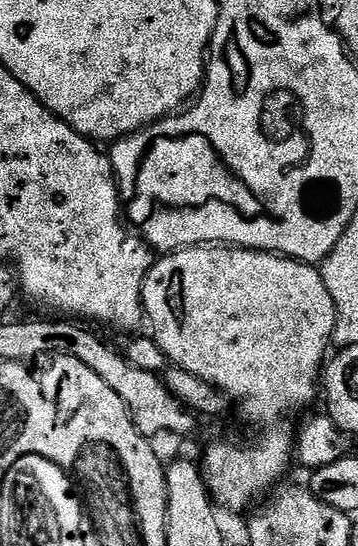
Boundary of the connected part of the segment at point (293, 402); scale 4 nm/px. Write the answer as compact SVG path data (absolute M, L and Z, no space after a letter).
M184 248L163 255L150 267L142 287L142 307L145 319L154 327L152 338L167 361L188 370L188 374L204 378L204 382L212 382L212 386L226 393L231 401L238 403L239 400L243 418L252 427L259 428L258 436L251 440L212 441L200 459L210 499L215 505L222 507L223 504L234 512L245 513L289 470L296 452L296 424L290 421L290 415L304 411L320 392L326 347L331 347L338 317L322 273L313 264L303 264L301 260L273 252L256 252L252 248Z

